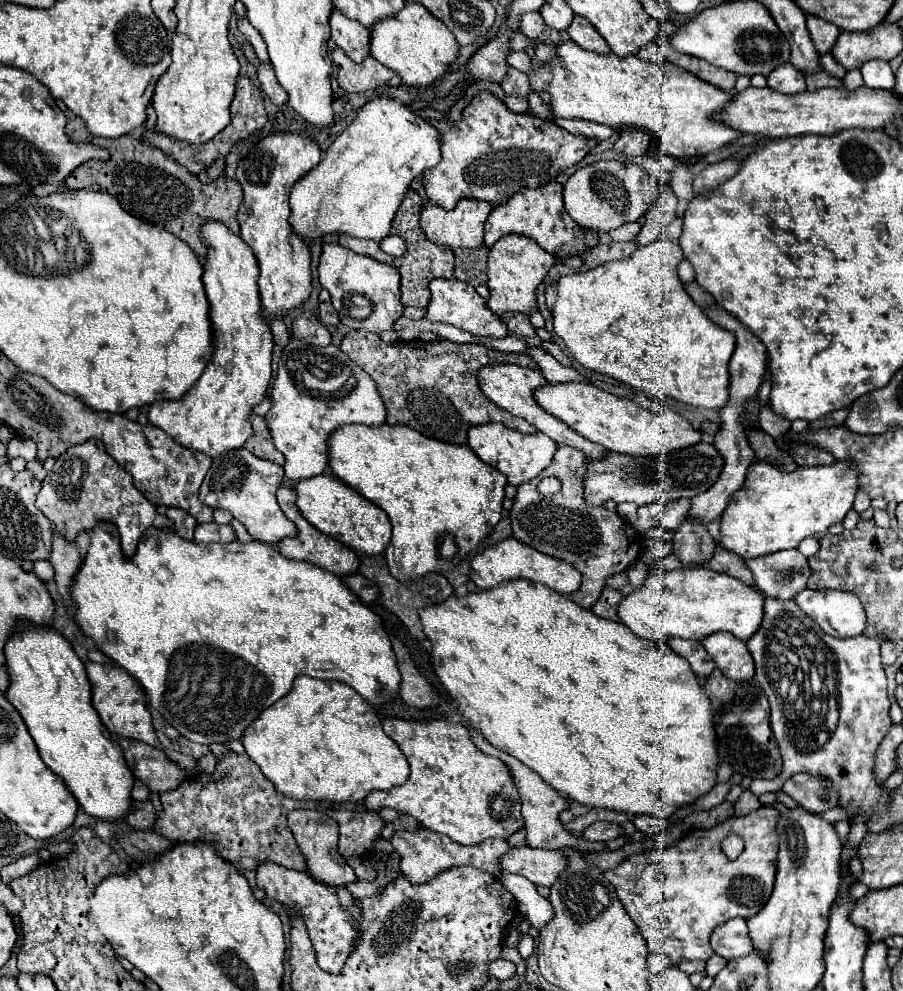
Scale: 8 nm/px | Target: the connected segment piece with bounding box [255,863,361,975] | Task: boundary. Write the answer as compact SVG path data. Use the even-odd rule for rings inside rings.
M261 863L257 867L257 887L265 891L267 897L281 901L291 915L303 919L307 933L311 937L313 949L317 953L317 963L327 973L341 973L347 957L351 955L355 941L359 939L359 921L361 907L357 907L357 899L343 887L329 887L315 881L305 871L285 869L277 863Z

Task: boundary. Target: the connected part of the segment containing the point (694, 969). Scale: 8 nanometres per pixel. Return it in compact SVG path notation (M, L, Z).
M681 960L678 963L678 967L687 973L688 975L691 975L693 973L698 973L698 972L705 972L706 971L706 964L704 961L700 960Z

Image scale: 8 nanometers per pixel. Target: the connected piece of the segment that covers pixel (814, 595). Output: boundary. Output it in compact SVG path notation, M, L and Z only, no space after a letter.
M803 589L795 597L795 603L833 637L857 637L867 627L865 609L855 593Z

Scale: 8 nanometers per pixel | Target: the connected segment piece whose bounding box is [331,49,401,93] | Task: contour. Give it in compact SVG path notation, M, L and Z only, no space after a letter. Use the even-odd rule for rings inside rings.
M335 49L331 59L339 67L337 81L347 93L365 93L385 85L399 87L401 83L395 71L387 69L373 57L367 57L363 63L353 63L341 49Z

